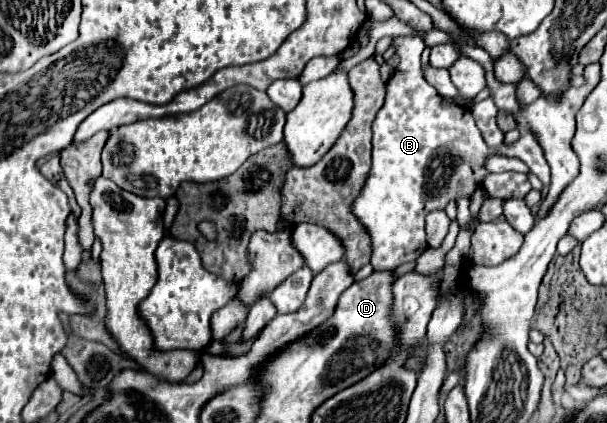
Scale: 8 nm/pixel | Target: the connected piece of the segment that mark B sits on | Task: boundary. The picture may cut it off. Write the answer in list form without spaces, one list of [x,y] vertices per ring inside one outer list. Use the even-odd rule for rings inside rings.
[[[395,37],[393,45],[397,47],[399,64],[394,69],[391,79],[387,81],[387,97],[385,105],[379,109],[377,119],[373,123],[373,167],[369,171],[367,183],[361,195],[353,203],[353,213],[367,227],[373,243],[371,263],[377,271],[395,269],[401,263],[415,261],[429,245],[425,239],[425,217],[435,209],[445,209],[449,201],[457,201],[459,197],[471,197],[477,189],[483,189],[483,179],[489,175],[485,163],[491,155],[517,157],[539,177],[543,184],[542,199],[546,197],[550,186],[551,172],[543,151],[531,133],[521,133],[515,143],[501,143],[497,149],[491,149],[477,125],[463,125],[463,117],[467,113],[465,107],[445,105],[443,97],[423,79],[421,73],[421,53],[425,43],[419,37]]]

